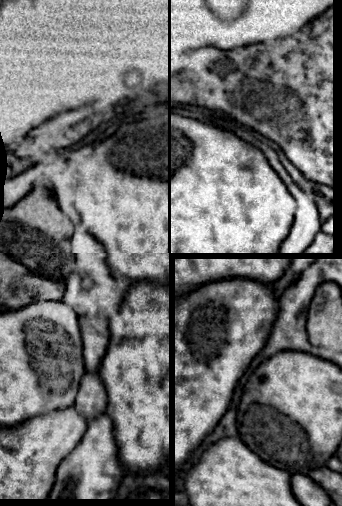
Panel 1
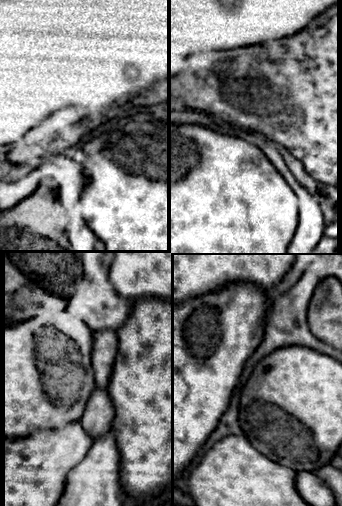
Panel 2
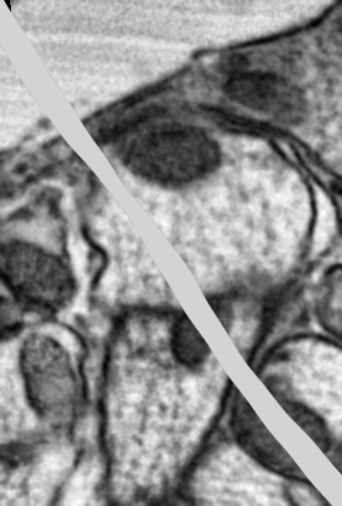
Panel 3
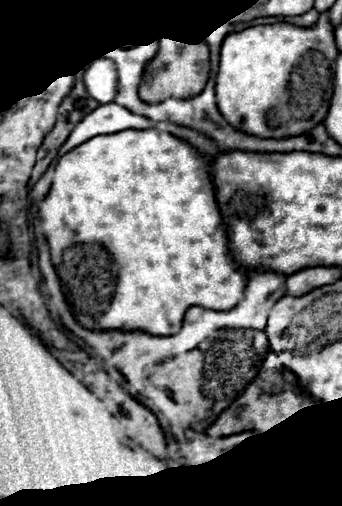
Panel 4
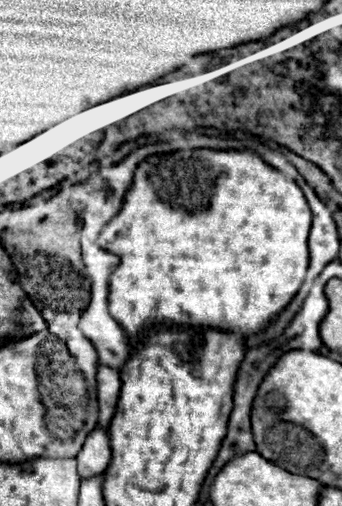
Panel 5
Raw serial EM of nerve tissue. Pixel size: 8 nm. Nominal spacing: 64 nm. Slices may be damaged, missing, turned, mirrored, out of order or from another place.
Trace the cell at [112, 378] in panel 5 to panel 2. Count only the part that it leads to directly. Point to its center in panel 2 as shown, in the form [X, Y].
[104, 342]

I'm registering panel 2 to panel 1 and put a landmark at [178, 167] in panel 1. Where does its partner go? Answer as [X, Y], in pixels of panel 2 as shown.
[181, 168]

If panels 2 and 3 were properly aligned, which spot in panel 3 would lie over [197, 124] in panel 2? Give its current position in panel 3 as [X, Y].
[210, 119]

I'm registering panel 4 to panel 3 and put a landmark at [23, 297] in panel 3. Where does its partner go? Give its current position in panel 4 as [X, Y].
[250, 372]

